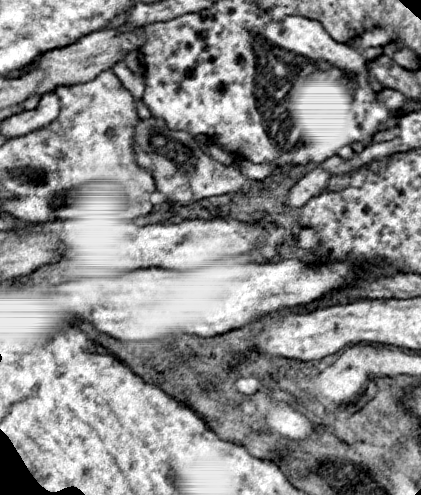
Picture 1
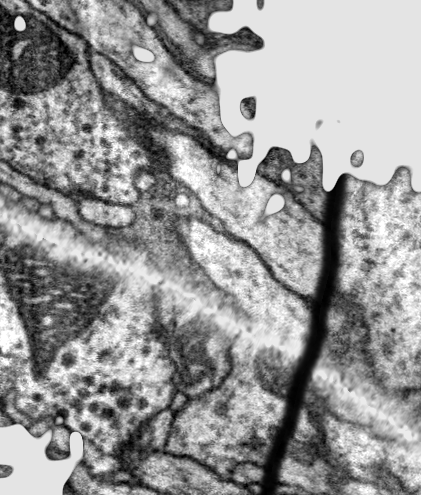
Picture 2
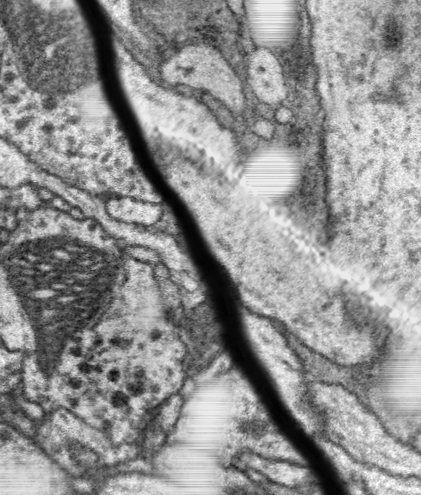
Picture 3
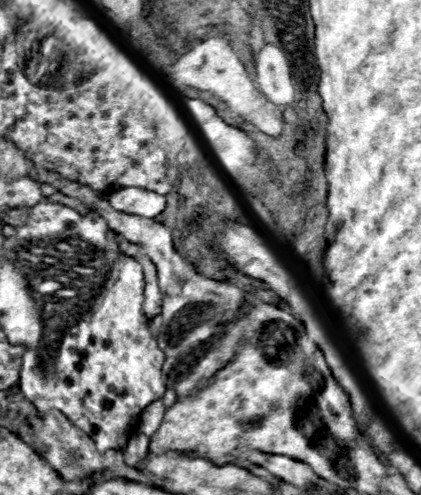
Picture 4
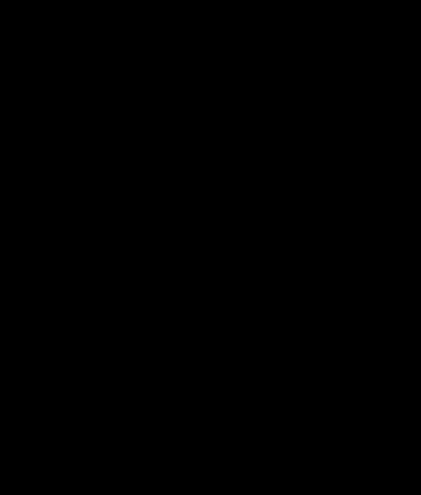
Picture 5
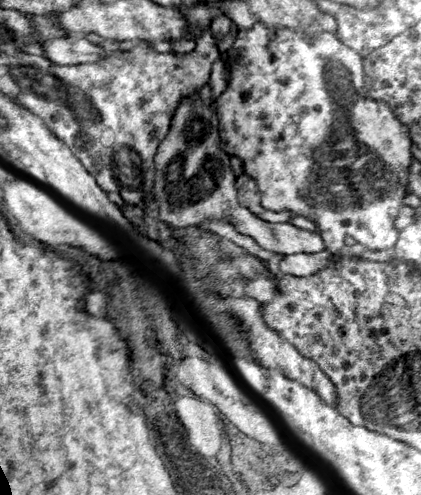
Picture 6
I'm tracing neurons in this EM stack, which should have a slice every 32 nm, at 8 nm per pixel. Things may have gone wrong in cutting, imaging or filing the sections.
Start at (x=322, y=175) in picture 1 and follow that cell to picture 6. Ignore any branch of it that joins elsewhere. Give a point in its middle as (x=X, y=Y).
(x=299, y=263)

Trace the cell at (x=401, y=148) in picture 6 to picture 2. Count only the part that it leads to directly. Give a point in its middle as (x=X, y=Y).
(x=82, y=335)

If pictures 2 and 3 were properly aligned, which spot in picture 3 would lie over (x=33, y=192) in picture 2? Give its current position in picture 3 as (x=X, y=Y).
(x=61, y=193)

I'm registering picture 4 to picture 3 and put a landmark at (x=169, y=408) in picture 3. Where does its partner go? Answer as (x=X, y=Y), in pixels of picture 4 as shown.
(x=151, y=415)

